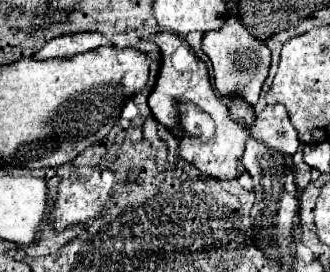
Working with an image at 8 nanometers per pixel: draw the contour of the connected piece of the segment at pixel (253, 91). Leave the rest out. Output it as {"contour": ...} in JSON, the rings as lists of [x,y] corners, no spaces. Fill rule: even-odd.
{"contour":[[[230,16],[224,26],[218,32],[208,32],[204,34],[202,40],[202,50],[212,62],[214,70],[214,88],[222,98],[242,98],[250,106],[258,104],[260,90],[268,78],[268,68],[270,68],[270,48],[254,38],[238,18]]]}

